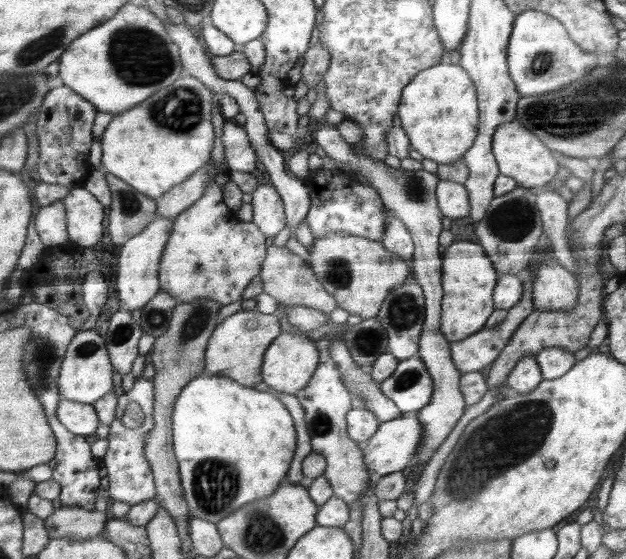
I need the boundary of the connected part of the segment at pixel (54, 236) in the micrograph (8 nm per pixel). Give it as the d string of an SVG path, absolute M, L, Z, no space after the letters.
M60 200L42 207L35 218L38 234L40 234L47 247L55 247L71 242L67 206L64 202L65 200Z

